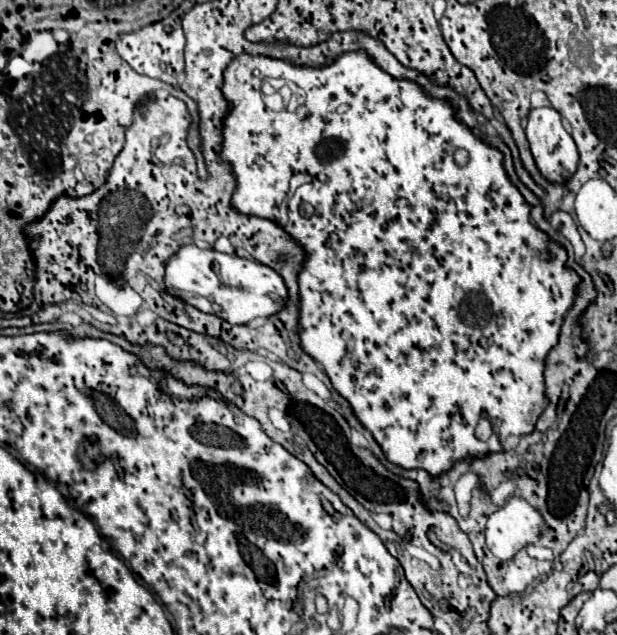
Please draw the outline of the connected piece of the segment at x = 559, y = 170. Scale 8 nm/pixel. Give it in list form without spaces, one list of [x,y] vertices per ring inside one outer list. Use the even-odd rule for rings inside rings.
[[[540,107],[528,113],[528,127],[526,137],[530,141],[530,149],[540,173],[552,183],[566,183],[578,167],[578,149],[572,135],[564,129],[562,117],[554,107]]]

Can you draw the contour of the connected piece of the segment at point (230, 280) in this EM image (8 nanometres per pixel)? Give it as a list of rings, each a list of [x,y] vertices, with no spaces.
[[[194,243],[180,247],[168,261],[166,261],[166,273],[164,273],[164,283],[166,283],[166,291],[172,293],[174,297],[186,301],[188,305],[204,311],[204,313],[212,313],[222,317],[228,323],[234,325],[244,325],[250,323],[256,317],[268,317],[272,313],[276,313],[276,309],[280,309],[280,305],[284,305],[284,297],[288,297],[286,285],[282,281],[282,277],[270,269],[264,263],[258,263],[254,259],[244,259],[234,255],[226,255],[220,253],[216,249],[200,249]]]

